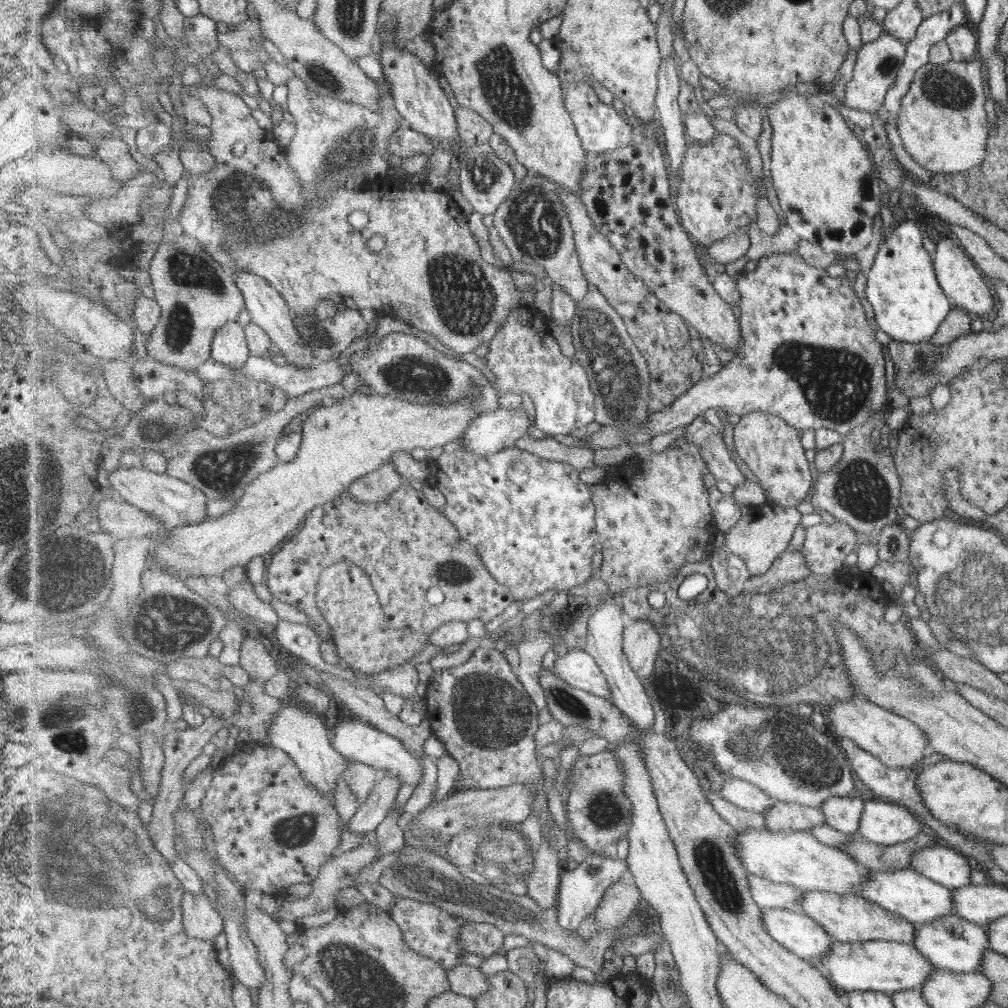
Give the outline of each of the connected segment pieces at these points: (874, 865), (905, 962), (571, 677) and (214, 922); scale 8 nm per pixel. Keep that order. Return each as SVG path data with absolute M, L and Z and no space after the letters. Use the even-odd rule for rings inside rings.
M929 829L923 830L920 835L891 846L875 844L871 840L866 840L859 833L849 834L851 841L843 845L840 849L843 852L849 852L860 870L871 872L889 872L895 869L909 867L911 855L917 849L929 847L929 845L938 844L938 835L932 833Z
M889 940L852 943L836 941L821 960L814 963L841 991L875 991L887 995L905 989L921 988L934 970L932 962L923 953L917 952L917 948L911 943Z
M571 650L552 666L557 677L574 688L612 699L612 688L595 658L586 651Z
M186 891L183 908L185 908L183 924L185 924L185 930L189 932L189 936L197 936L197 938L215 942L215 938L224 932L223 918L215 912L215 908L211 906L206 895L195 896Z

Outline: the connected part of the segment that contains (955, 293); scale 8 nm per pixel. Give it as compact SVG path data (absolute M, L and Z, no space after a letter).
M951 237L942 238L935 244L933 268L936 269L937 281L940 282L945 297L949 297L955 307L967 311L978 320L983 318L983 315L987 315L991 313L991 310L994 310L995 302L993 302L993 296L991 296L985 280L977 272L975 265L951 242Z

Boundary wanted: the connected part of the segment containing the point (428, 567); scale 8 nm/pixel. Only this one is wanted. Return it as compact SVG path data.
M403 483L386 499L373 504L357 502L346 491L323 507L313 510L303 528L299 529L267 564L266 582L271 594L303 611L308 619L307 625L323 642L332 640L333 634L313 601L313 596L317 596L317 584L321 584L321 575L325 574L325 569L341 561L357 563L371 575L371 582L380 600L384 618L395 630L408 629L423 632L431 637L437 628L449 622L469 624L472 621L481 621L485 624L501 616L507 610L507 606L516 600L513 592L505 584L501 584L501 580L497 580L493 572L489 572L489 568L485 567L484 561L481 560L479 550L464 540L456 525L442 510L429 504L422 489Z

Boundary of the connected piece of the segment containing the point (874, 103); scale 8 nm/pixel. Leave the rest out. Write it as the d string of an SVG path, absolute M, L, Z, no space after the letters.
M887 32L879 35L873 42L862 44L858 50L858 59L854 68L853 78L847 84L845 106L871 114L883 109L885 95L888 88L896 80L897 74L904 62L906 43L889 35Z

